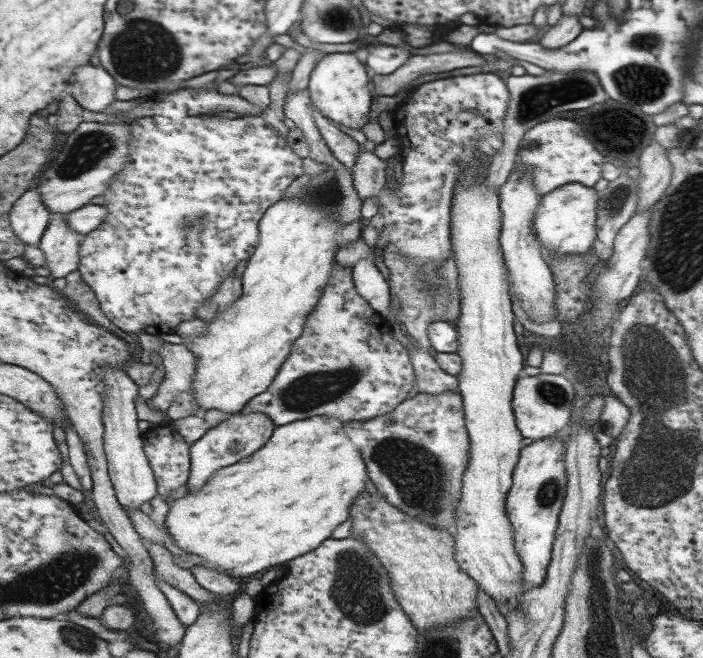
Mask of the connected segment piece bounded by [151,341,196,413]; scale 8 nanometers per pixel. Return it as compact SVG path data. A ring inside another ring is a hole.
M166 341L160 347L160 355L165 366L165 376L151 400L154 409L166 413L180 392L193 392L192 379L194 379L196 358L182 343L172 344Z

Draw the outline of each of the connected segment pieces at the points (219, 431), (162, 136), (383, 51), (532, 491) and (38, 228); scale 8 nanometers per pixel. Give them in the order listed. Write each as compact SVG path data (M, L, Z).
M234 413L232 417L220 422L214 427L210 427L208 433L200 437L196 442L191 444L191 474L187 486L190 490L202 486L212 472L216 472L222 466L230 466L238 462L240 458L236 456L248 456L262 448L274 430L274 421L264 413Z
M148 116L148 118L138 118L134 124L131 122L132 150L130 162L120 171L119 176L112 182L112 188L108 189L108 194L103 196L102 206L110 210L104 225L95 232L85 236L82 241L82 272L85 280L98 294L102 302L102 308L108 318L120 326L125 331L136 334L148 333L160 335L162 333L175 332L178 324L185 320L197 317L197 310L200 306L215 296L219 292L220 284L227 280L228 275L234 270L234 266L240 260L251 258L252 253L256 252L259 246L260 230L259 222L264 213L276 202L278 202L291 182L297 177L306 175L303 169L301 157L294 154L292 146L288 143L288 138L278 135L278 132L263 120L261 116L244 116L230 120L219 116L188 116L184 120L174 122L172 118L164 116Z
M377 43L367 45L365 48L370 48L366 58L369 68L380 76L392 74L410 58L410 52L404 48L394 48L394 46L378 45Z
M553 435L532 442L524 447L520 470L516 470L516 486L512 486L512 498L508 498L508 510L512 510L512 526L516 526L516 546L520 546L520 558L524 562L525 588L543 585L550 569L550 552L554 542L554 530L559 528L562 502L568 486L567 443Z
M37 187L28 191L11 212L11 224L16 235L28 245L40 246L50 227L54 213Z

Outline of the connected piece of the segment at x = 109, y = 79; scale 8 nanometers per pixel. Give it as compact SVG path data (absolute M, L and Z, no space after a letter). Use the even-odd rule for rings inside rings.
M92 63L82 65L76 69L76 76L72 77L70 94L74 95L79 104L82 104L84 109L96 113L104 113L104 110L110 108L114 101L116 101L116 90L118 90L119 82L115 75L110 74L106 67L102 64L94 66Z

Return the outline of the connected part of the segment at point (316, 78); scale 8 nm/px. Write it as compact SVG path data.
M328 53L318 60L309 80L307 89L309 98L317 111L332 122L361 130L370 118L370 92L368 92L368 76L364 64L358 62L354 53Z

